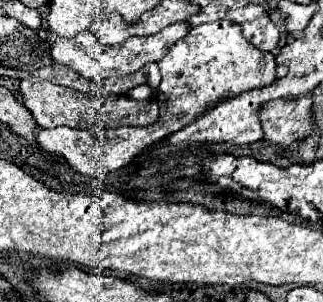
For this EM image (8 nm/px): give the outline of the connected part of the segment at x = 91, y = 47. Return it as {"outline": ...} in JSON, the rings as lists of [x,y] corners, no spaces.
{"outline":[[[181,21],[181,23],[173,23],[169,27],[165,27],[161,33],[157,35],[149,35],[149,37],[131,37],[119,45],[101,45],[101,41],[97,41],[97,37],[89,31],[85,33],[79,33],[77,37],[73,39],[57,39],[53,43],[53,49],[51,49],[51,55],[57,63],[73,69],[75,73],[79,73],[81,77],[85,79],[91,79],[91,81],[103,81],[107,77],[123,77],[123,75],[129,75],[129,73],[135,73],[139,71],[143,65],[147,63],[157,63],[161,61],[161,57],[165,57],[165,53],[179,41],[183,39],[187,33],[189,33],[191,25],[187,21]]]}

